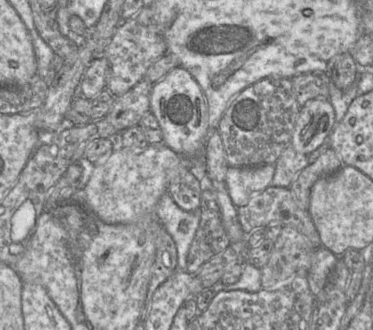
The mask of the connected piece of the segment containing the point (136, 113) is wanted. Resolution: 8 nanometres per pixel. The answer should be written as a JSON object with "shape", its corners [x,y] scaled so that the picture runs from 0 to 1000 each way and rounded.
{"shape":[[[381,239],[338,282],[311,291],[300,327],[282,352],[319,400],[370,379],[402,333],[408,255]]]}

